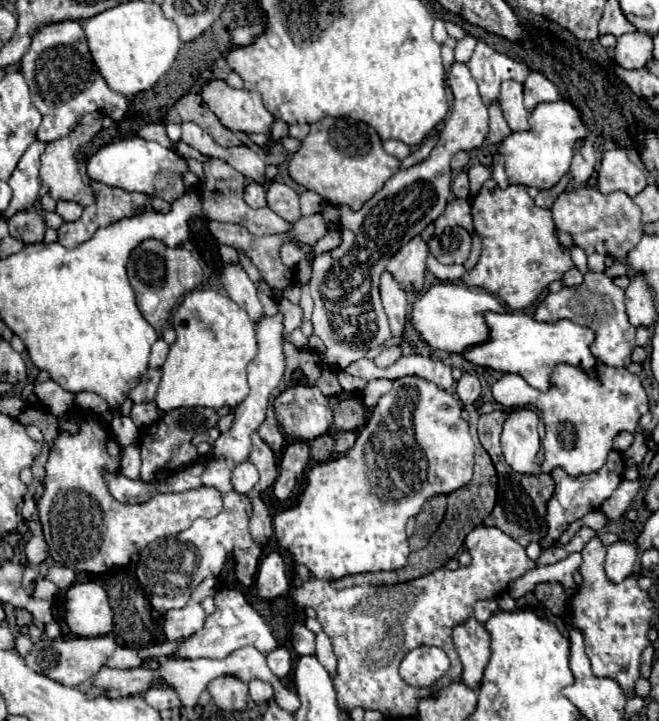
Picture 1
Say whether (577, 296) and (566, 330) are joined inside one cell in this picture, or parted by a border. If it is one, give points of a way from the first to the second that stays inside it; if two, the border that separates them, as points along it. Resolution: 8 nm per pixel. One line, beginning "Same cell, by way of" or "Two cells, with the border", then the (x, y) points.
Two cells, with the border (540, 322), (557, 322), (557, 320), (567, 319), (581, 324), (581, 326), (592, 328), (595, 333)

